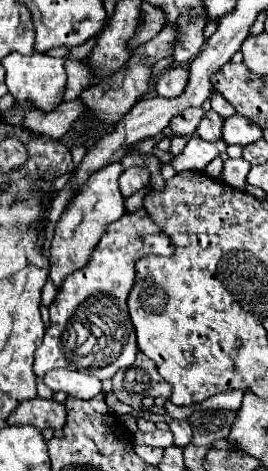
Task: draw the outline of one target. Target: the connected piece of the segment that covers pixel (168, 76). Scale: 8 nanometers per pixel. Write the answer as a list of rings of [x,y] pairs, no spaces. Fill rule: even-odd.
[[[171,66],[159,76],[155,88],[157,88],[159,96],[171,100],[171,98],[177,98],[185,92],[187,82],[189,82],[189,70],[183,66]]]

